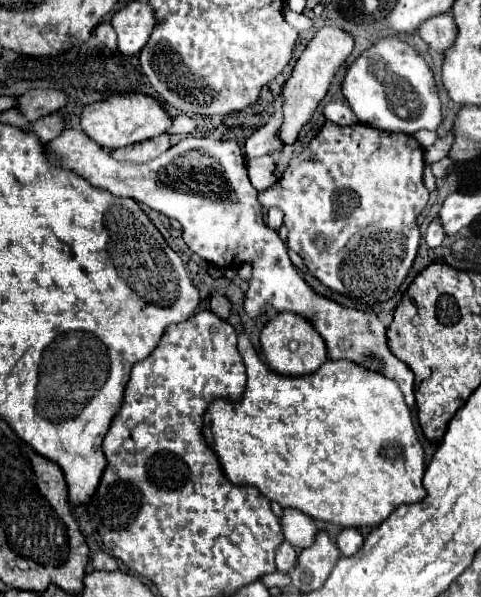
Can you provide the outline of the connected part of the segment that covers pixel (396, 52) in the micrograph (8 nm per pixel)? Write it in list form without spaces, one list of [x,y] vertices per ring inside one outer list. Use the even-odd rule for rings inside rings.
[[[397,37],[379,39],[347,69],[343,95],[363,125],[381,131],[413,135],[419,129],[435,131],[441,123],[441,101],[429,65]]]

